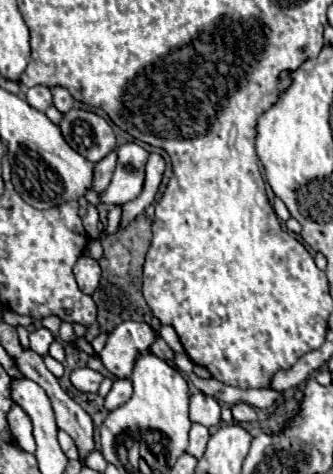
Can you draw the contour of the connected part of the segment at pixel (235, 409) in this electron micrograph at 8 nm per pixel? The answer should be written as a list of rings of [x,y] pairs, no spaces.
[[[244,402],[234,404],[234,406],[231,407],[231,412],[236,422],[256,422],[256,420],[258,420],[254,408],[248,406],[248,404],[244,404]]]

